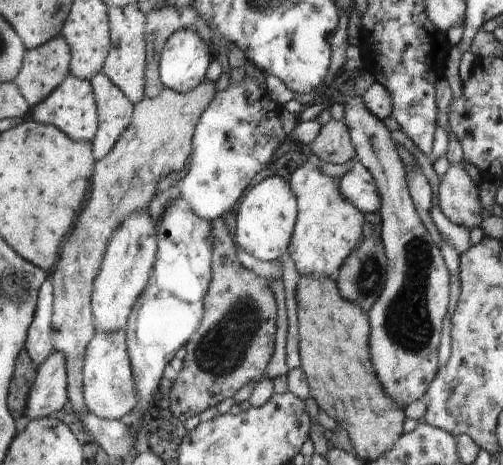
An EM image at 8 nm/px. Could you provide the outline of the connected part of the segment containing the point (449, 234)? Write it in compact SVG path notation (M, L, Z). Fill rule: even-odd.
M436 193L431 197L432 209L430 216L434 225L437 227L440 235L444 237L444 241L453 246L458 253L462 255L464 251L468 251L472 245L470 241L470 230L462 225L454 225L443 213L440 211L439 196Z

